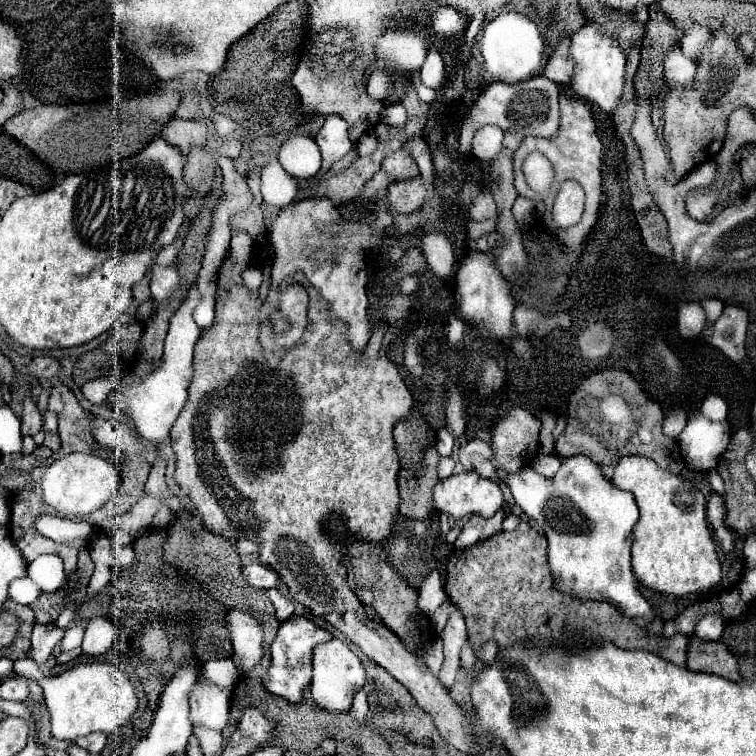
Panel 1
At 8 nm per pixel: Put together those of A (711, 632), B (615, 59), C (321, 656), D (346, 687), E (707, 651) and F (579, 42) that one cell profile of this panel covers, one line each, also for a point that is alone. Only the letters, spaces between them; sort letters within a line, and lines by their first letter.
A
B F
C D
E

